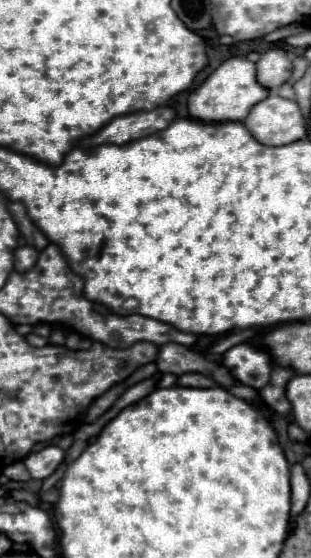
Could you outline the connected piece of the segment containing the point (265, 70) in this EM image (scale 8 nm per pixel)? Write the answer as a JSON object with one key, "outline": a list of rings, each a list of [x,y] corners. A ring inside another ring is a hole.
{"outline":[[[284,49],[266,51],[256,63],[256,79],[262,87],[276,91],[280,85],[290,81],[292,61]]]}

